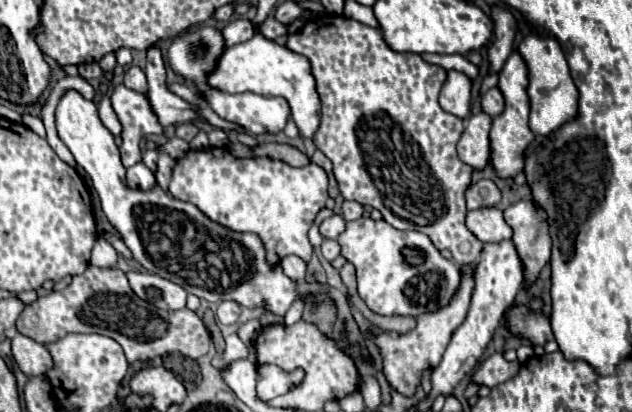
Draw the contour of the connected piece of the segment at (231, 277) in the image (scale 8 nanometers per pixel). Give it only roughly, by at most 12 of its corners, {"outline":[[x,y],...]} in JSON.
{"outline":[[66,90],[56,130],[134,260],[208,302],[284,316],[296,282],[258,236],[126,188],[98,106]]}

